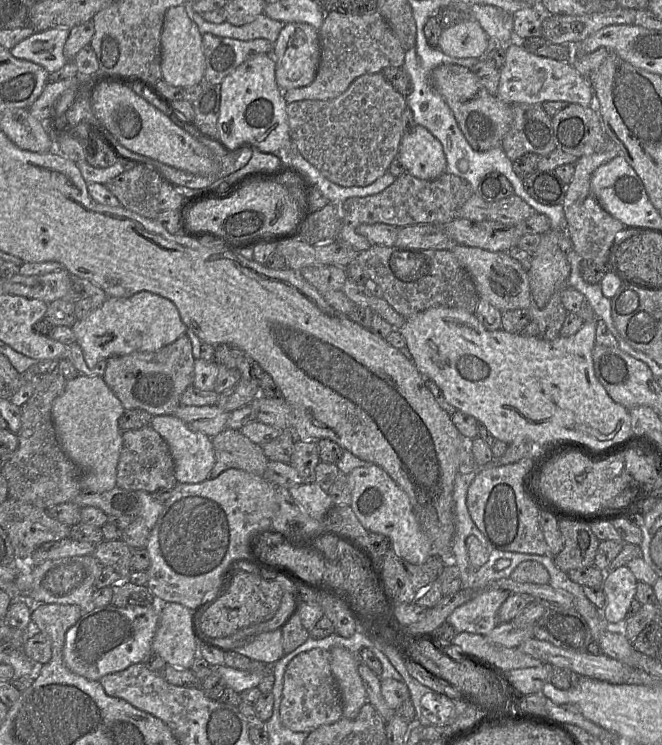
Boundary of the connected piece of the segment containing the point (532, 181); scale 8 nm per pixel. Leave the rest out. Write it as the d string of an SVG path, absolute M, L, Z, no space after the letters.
M536 170L521 179L526 192L539 203L549 206L563 203L568 185L554 171Z

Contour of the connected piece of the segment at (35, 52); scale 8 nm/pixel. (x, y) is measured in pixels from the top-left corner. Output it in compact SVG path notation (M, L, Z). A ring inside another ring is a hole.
M51 28L36 32L9 51L15 58L39 64L51 73L67 63L63 47L68 35L68 28Z

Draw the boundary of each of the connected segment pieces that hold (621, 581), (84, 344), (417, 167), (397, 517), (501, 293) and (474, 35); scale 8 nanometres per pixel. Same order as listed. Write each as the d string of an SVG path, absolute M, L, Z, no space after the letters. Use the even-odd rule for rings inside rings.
M621 566L613 572L605 572L603 590L606 594L606 606L603 609L603 617L607 623L607 629L621 629L626 620L628 608L635 598L637 579L627 566Z
M141 291L128 298L107 297L71 328L90 369L94 369L99 360L113 356L156 352L175 342L188 329L172 301L149 291Z
M420 125L402 136L398 157L405 171L419 179L432 180L447 170L440 142Z
M370 464L357 467L348 475L352 495L350 506L368 531L385 535L396 554L411 564L423 564L433 555L431 542L415 517L408 495L385 470Z
M456 245L450 251L471 275L480 298L487 300L501 312L529 307L532 295L528 271L507 252L464 245Z
M466 17L460 23L442 30L437 47L453 58L479 58L487 47L487 38L478 22Z

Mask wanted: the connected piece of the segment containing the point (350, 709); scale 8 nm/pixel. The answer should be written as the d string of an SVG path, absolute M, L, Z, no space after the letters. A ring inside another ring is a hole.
M333 647L330 650L330 664L342 698L343 717L354 719L362 706L366 704L367 693L358 672L360 658L344 647Z

